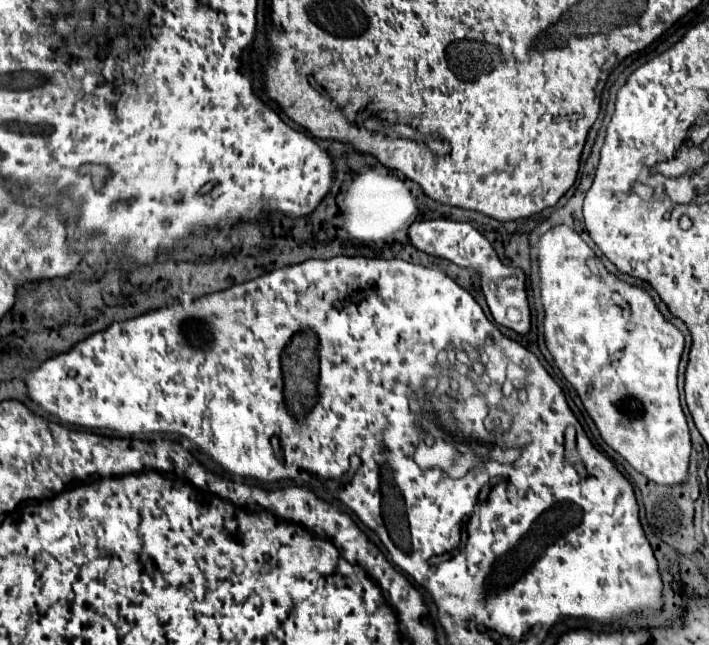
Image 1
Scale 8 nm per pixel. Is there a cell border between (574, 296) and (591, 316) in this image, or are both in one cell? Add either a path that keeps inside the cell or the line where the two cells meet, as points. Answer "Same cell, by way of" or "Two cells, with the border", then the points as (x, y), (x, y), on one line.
Same cell, by way of (586, 305)

